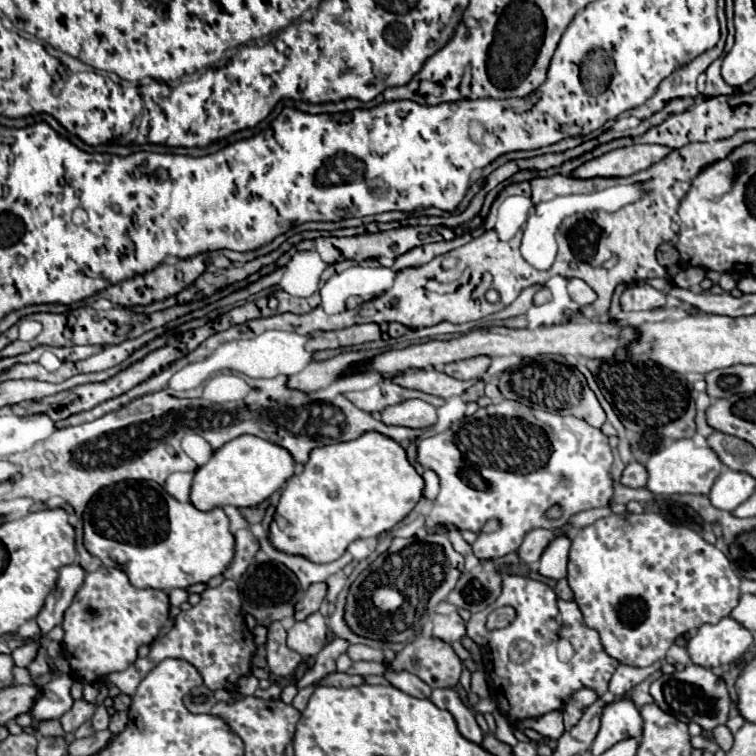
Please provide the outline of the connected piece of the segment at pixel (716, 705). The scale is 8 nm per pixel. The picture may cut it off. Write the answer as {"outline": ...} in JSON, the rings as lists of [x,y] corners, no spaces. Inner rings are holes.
{"outline":[[[688,665],[684,671],[674,671],[672,675],[662,675],[650,685],[650,695],[654,703],[672,717],[678,717],[682,723],[698,723],[706,733],[712,733],[714,727],[728,721],[730,711],[730,691],[720,677],[716,677],[710,669]]]}

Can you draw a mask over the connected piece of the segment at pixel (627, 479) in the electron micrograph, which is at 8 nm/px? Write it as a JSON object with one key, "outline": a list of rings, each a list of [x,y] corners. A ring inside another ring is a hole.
{"outline":[[[630,461],[620,477],[620,483],[626,487],[644,487],[646,485],[646,469],[638,461]]]}

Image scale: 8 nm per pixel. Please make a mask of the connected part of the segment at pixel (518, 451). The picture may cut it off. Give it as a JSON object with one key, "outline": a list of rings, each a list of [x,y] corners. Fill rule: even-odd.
{"outline":[[[504,399],[500,403],[488,405],[484,409],[478,409],[472,417],[454,421],[446,431],[420,439],[416,445],[416,459],[424,469],[430,469],[440,477],[440,493],[432,505],[430,519],[436,525],[454,525],[458,529],[476,533],[472,551],[478,559],[492,559],[512,553],[518,549],[530,529],[564,527],[574,513],[594,507],[606,507],[612,499],[612,451],[608,445],[608,437],[600,429],[574,417],[572,435],[566,437],[566,431],[558,431],[554,435],[546,423],[536,419],[530,407],[516,401]],[[552,505],[560,505],[564,509],[562,517],[556,521],[544,515],[544,511]],[[488,519],[500,519],[500,529],[494,533],[484,533],[482,527]]]}

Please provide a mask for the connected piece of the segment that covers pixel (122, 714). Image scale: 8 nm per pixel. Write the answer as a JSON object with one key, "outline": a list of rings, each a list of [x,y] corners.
{"outline":[[[118,711],[116,715],[110,717],[110,731],[116,735],[126,727],[126,723],[128,723],[128,713],[126,711]]]}

